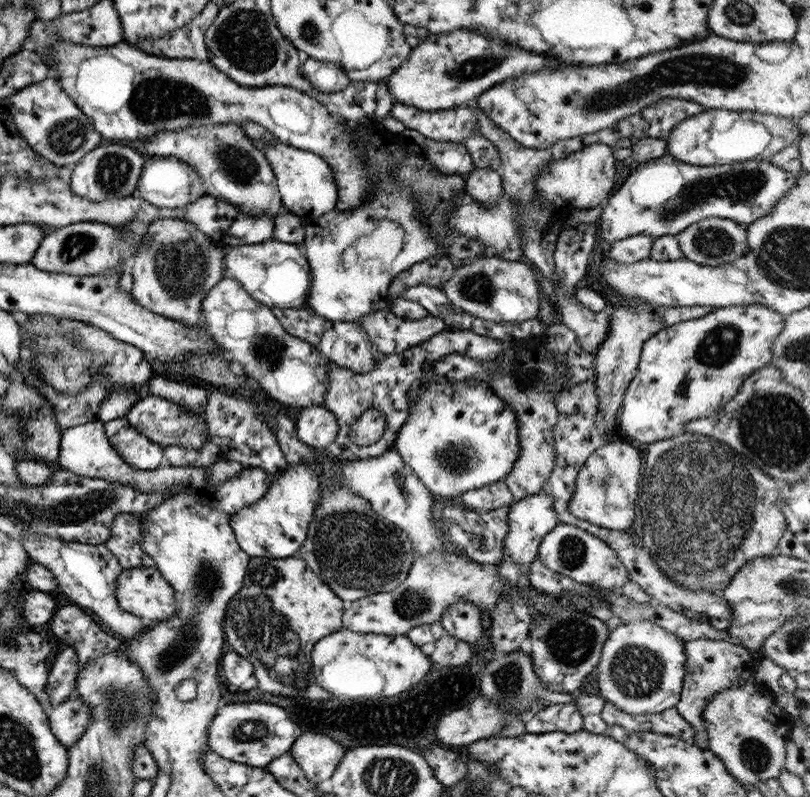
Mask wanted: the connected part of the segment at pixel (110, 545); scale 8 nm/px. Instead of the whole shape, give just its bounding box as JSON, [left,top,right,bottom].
[103,512,154,570]

